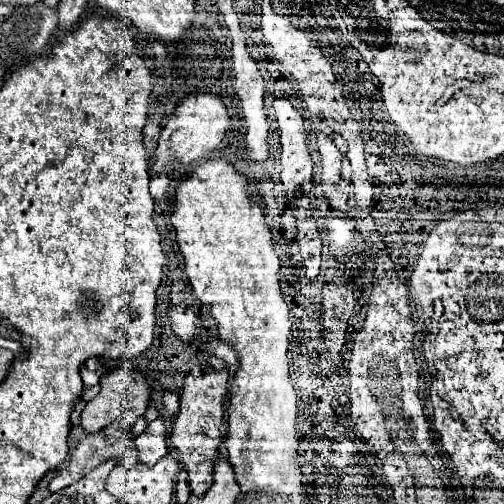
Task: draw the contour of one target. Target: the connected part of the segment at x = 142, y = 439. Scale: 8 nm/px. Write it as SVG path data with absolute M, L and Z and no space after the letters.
M159 418L159 420L151 422L145 428L145 432L135 438L135 446L137 446L139 462L143 462L147 466L153 466L157 460L167 456L167 442L165 442L165 424L163 424L163 420Z

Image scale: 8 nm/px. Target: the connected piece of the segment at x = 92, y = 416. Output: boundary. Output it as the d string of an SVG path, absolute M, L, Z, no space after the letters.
M127 368L109 370L107 374L101 376L101 392L91 402L87 402L81 412L81 428L87 434L95 434L109 426L111 422L125 422L125 426L131 428L135 420L141 416L141 412L145 412L147 404L149 404L149 384L139 372Z

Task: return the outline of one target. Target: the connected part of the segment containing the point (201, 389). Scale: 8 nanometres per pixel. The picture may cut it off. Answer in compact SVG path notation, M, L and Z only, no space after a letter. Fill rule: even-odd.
M209 370L209 374L203 376L187 376L181 392L181 408L173 424L173 446L177 452L177 460L187 470L187 482L191 486L193 496L203 496L205 490L209 490L213 482L213 466L215 458L219 456L219 444L223 440L221 436L221 424L223 424L223 404L227 398L227 382L229 382L229 370Z

